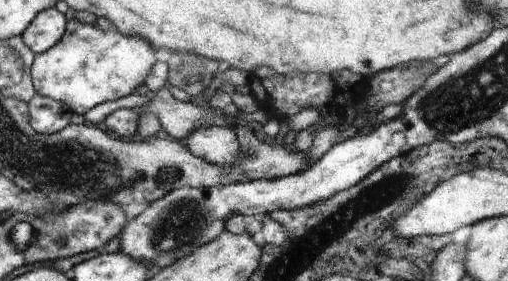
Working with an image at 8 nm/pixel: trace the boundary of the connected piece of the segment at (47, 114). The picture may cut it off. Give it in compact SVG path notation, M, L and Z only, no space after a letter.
M35 94L28 103L31 127L40 134L56 134L70 124L72 111L60 101Z

